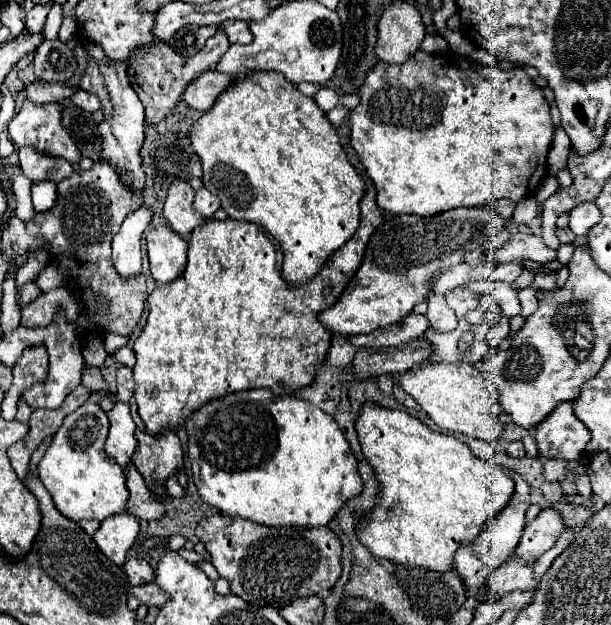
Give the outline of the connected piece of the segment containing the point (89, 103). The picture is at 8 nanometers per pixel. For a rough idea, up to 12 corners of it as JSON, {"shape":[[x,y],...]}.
{"shape":[[83,89],[71,97],[87,113],[99,111],[99,99]]}

